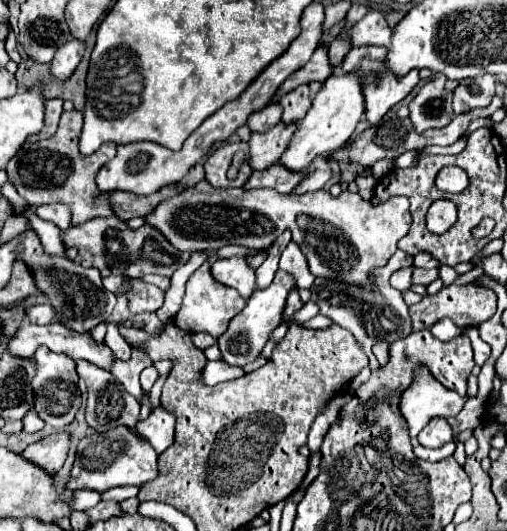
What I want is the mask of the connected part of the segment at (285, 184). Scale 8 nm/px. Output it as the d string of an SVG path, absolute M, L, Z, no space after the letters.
M272 165L266 171L254 171L244 189L254 189L254 187L270 187L280 193L290 193L300 181L304 179L304 173L292 173L280 165Z

